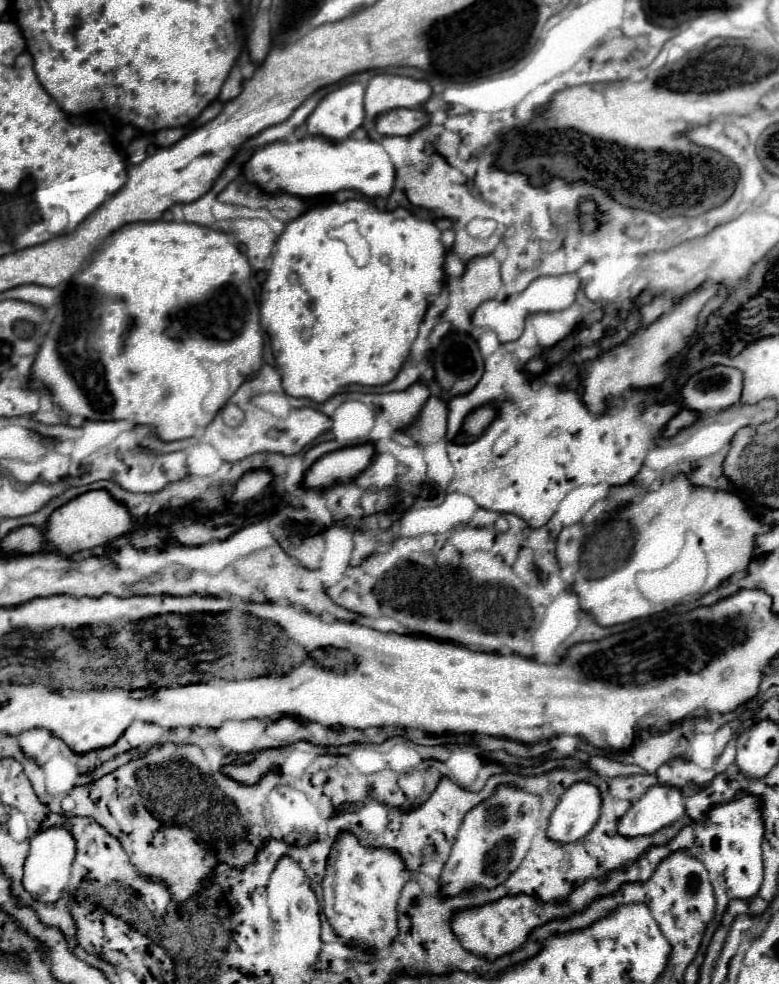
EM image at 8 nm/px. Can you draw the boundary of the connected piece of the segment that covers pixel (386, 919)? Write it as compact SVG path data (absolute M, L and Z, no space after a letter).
M342 832L328 858L326 878L322 882L322 912L334 932L344 938L354 952L374 956L398 936L396 902L408 878L410 872L394 850L364 848L356 836Z

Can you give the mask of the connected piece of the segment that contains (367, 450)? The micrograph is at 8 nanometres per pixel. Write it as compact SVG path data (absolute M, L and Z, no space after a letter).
M372 444L334 450L312 464L312 468L304 476L304 486L326 488L336 482L352 480L366 470L366 466L372 460L372 454L374 454Z

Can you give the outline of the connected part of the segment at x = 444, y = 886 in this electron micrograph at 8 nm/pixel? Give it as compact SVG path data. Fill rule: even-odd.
M498 786L498 790L472 808L456 836L450 858L440 874L440 894L442 896L460 896L470 892L474 886L482 886L492 890L506 882L506 878L518 868L526 852L530 850L530 842L538 828L540 816L540 798L528 794L514 786Z

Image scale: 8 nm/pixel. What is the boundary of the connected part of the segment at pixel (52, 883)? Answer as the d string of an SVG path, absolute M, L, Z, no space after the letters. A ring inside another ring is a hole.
M54 826L34 834L30 838L30 852L24 862L24 878L22 878L24 890L28 890L32 898L38 902L44 902L44 904L58 902L62 898L62 892L68 886L74 854L76 854L76 842L66 828Z

